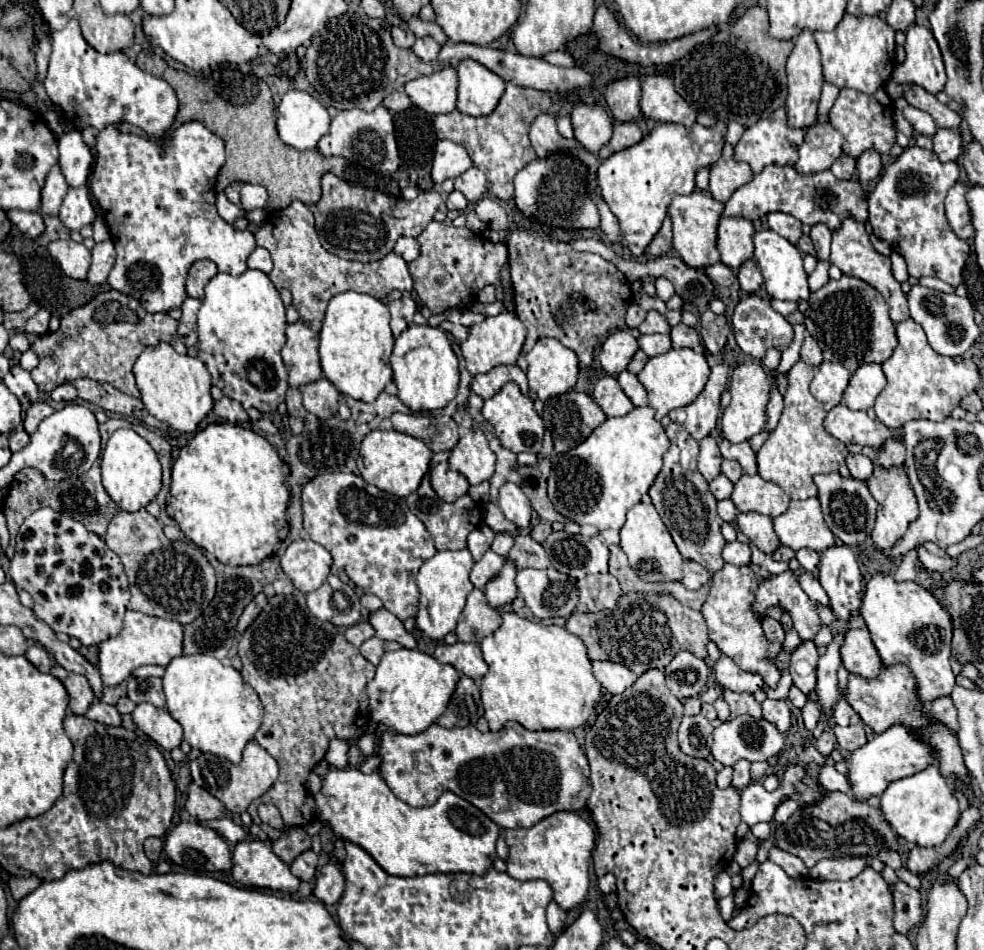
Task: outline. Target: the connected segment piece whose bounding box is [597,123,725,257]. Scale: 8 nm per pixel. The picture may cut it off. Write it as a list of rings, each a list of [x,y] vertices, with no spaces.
[[[661,123],[637,145],[617,151],[601,161],[597,169],[597,185],[601,197],[619,221],[621,243],[633,257],[641,257],[661,229],[673,195],[691,193],[695,189],[695,173],[719,159],[725,145],[723,133],[725,123],[717,123],[711,129],[701,127],[699,123],[691,129],[683,129],[683,125],[675,123]]]

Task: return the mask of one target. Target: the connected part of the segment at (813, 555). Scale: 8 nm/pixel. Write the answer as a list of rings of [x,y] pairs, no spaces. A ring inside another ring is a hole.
[[[799,549],[797,551],[797,561],[801,563],[801,567],[805,571],[815,571],[817,569],[817,563],[819,563],[819,553],[813,551],[813,549]]]

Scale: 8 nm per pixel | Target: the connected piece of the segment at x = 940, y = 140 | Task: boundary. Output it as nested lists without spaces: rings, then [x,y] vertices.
[[[937,129],[933,135],[933,151],[937,153],[939,161],[957,161],[963,151],[963,141],[957,129]]]

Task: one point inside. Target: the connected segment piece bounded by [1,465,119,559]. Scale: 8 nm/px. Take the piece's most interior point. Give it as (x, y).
(83, 498)

